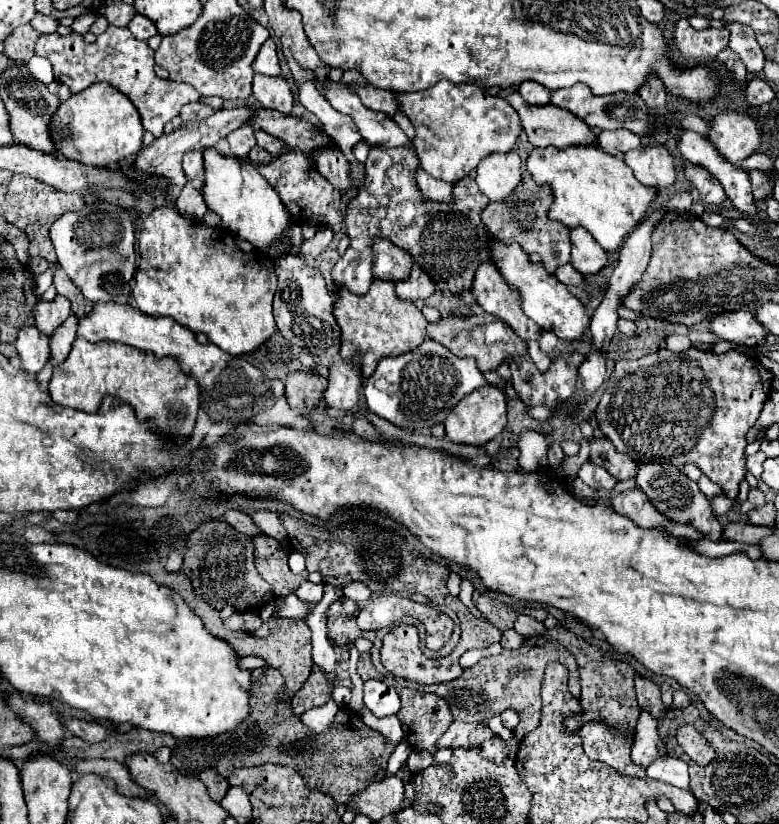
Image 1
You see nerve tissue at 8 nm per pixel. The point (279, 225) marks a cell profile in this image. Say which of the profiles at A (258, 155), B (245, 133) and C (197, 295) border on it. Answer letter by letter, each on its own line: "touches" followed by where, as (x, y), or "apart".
A: touches (251, 163)
B: touches (240, 158)
C: touches (228, 230)

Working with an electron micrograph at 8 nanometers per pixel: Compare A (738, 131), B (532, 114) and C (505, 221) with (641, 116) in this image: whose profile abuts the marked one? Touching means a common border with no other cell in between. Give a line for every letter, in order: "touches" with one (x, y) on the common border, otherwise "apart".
A: apart
B: touches (572, 113)
C: apart

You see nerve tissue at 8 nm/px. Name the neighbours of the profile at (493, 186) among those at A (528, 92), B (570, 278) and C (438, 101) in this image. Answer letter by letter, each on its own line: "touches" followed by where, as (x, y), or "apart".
A: apart
B: apart
C: touches (491, 154)

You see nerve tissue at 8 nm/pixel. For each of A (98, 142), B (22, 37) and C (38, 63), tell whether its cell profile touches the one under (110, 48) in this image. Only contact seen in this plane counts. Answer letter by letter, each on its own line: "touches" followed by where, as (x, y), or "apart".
A: touches (121, 92)
B: touches (35, 43)
C: touches (49, 62)

